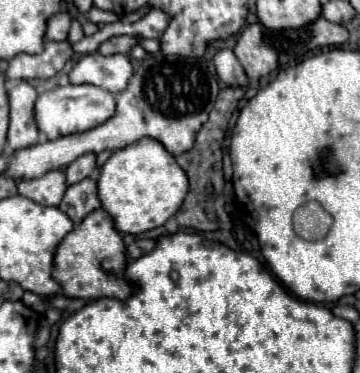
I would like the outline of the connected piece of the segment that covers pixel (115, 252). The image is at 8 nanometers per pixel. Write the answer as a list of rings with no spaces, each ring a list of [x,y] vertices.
[[[96,209],[56,247],[52,279],[60,285],[60,295],[70,299],[126,299],[134,289],[124,281],[124,265],[126,257],[120,233],[114,229],[112,217],[104,209]]]

